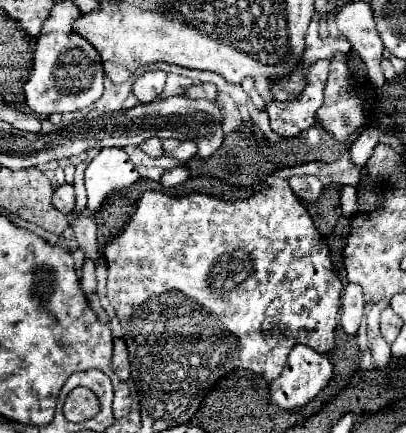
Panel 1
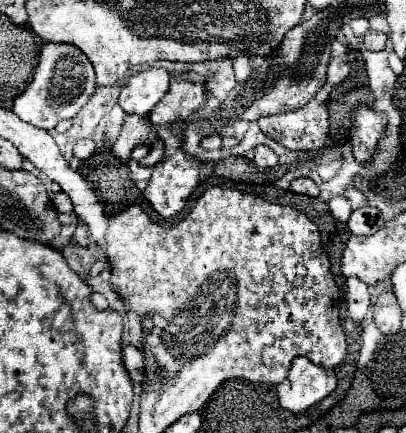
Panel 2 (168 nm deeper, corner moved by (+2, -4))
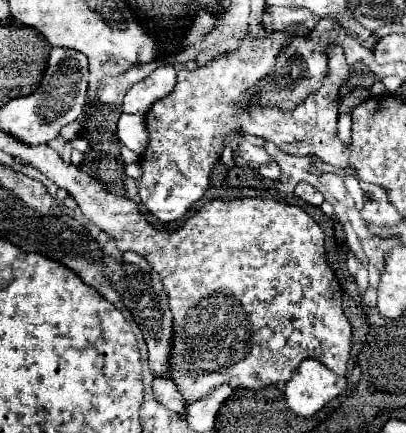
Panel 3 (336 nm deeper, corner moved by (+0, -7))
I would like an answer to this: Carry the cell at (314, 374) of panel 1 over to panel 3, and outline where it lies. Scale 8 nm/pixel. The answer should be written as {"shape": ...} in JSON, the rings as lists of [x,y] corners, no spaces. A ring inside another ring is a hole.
{"shape":[[[307,359],[297,367],[293,379],[287,381],[285,399],[295,415],[311,417],[331,399],[341,395],[345,387],[345,377],[337,377],[323,363]]]}

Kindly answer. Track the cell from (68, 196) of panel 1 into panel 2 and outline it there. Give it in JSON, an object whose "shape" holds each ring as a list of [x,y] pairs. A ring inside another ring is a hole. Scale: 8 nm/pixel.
{"shape":[[[59,192],[53,196],[53,204],[57,208],[57,212],[73,212],[73,204],[69,200],[69,196],[65,192]]]}

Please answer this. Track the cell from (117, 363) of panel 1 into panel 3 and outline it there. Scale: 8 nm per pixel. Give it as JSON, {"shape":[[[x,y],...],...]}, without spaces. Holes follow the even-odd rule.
{"shape":[[[153,377],[153,395],[167,409],[183,415],[187,403],[183,403],[183,399],[179,399],[179,393],[175,391],[175,385],[169,379],[157,379],[157,377]]]}

